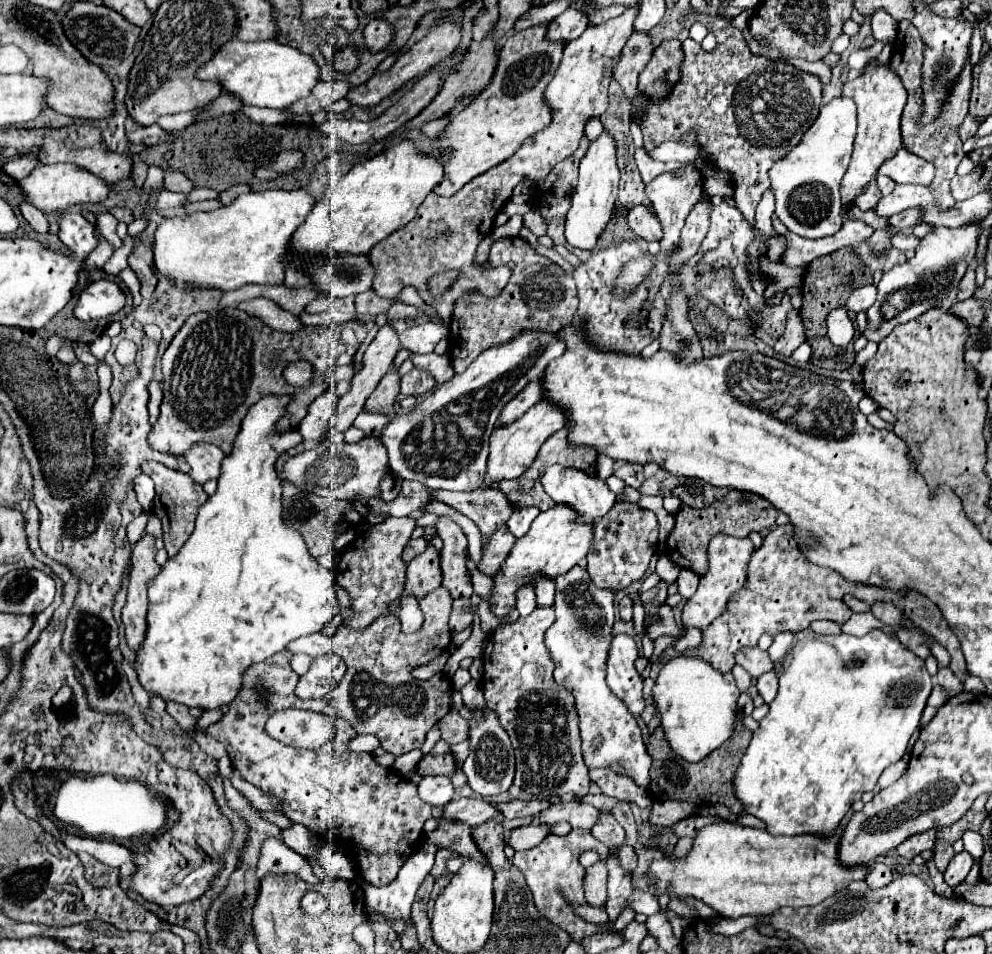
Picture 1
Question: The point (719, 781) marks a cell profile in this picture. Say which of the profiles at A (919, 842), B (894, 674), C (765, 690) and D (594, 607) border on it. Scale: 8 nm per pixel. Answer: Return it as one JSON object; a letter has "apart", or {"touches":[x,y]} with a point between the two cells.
{"A":"apart","B":{"touches":[736,772]},"C":"apart","D":{"touches":[650,766]}}

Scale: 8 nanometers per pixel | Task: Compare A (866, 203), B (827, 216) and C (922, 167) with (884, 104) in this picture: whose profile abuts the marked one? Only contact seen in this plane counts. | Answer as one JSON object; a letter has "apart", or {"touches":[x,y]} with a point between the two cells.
{"A":{"touches":[863,189]},"B":{"touches":[851,149]},"C":{"touches":[888,158]}}

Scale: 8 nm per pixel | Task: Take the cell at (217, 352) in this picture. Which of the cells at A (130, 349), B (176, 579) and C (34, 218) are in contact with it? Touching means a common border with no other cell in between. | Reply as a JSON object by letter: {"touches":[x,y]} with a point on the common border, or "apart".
{"A":"apart","B":{"touches":[277,421]},"C":"apart"}

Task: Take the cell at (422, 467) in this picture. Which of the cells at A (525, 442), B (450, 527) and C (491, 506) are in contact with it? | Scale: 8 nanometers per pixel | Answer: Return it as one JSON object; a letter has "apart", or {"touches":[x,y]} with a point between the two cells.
{"A":{"touches":[487,457]},"B":"apart","C":{"touches":[457,490]}}

